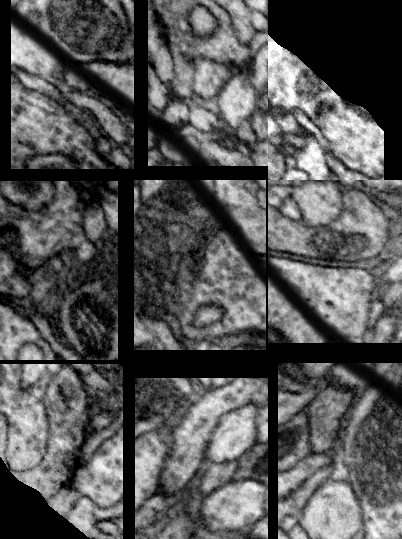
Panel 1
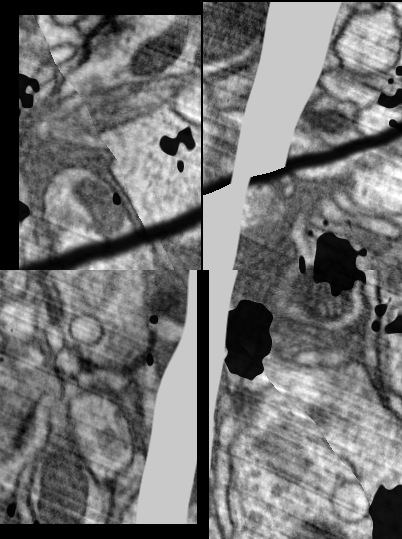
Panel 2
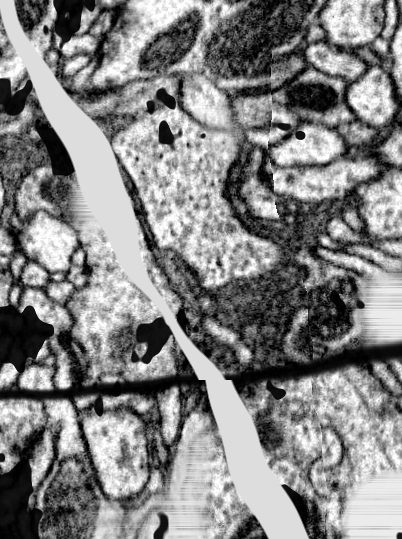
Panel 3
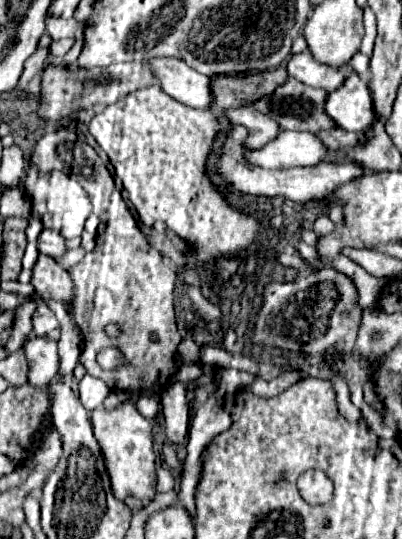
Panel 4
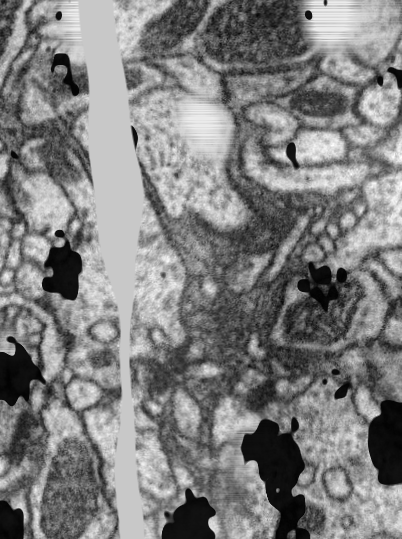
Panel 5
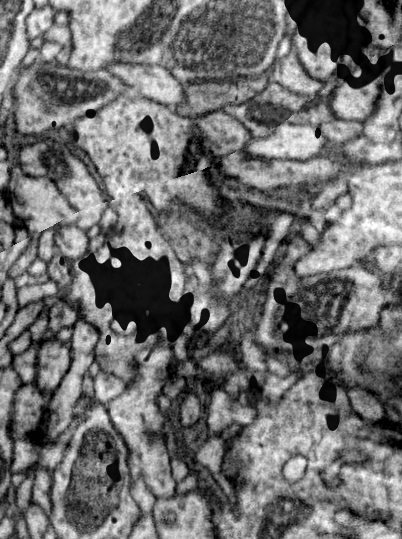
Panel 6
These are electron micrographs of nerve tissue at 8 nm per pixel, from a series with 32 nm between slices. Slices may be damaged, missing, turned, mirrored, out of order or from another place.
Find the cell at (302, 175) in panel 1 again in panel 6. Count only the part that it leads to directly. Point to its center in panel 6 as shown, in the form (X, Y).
(72, 243)

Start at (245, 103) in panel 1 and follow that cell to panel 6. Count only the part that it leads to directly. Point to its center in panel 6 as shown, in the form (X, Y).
(54, 357)

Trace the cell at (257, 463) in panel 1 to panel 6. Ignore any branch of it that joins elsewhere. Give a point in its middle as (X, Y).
(276, 115)

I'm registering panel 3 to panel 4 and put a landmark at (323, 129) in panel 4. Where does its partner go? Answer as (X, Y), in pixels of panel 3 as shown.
(337, 122)

